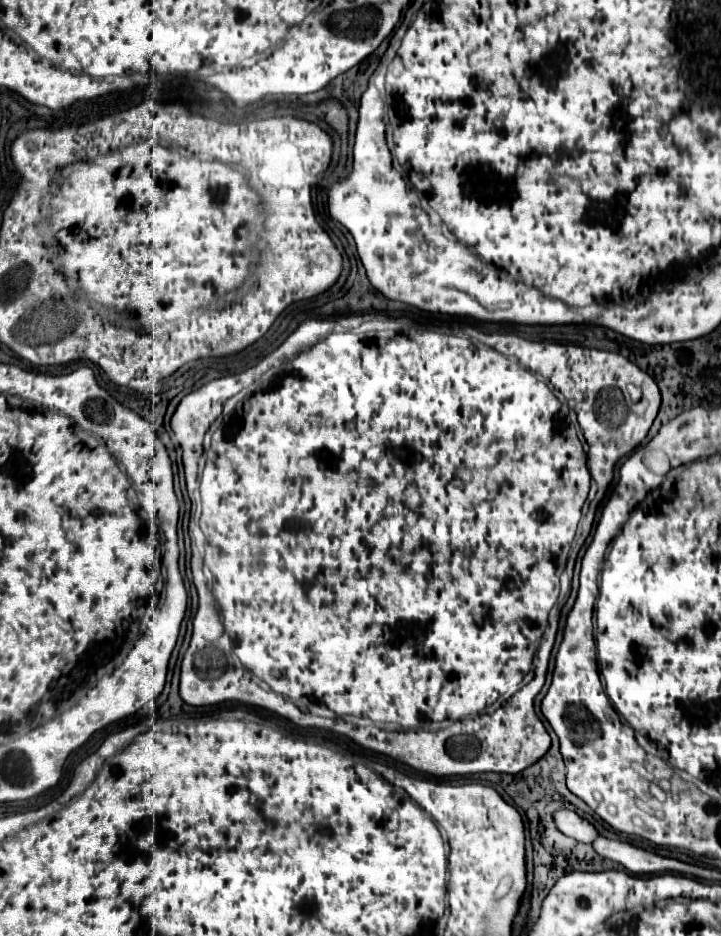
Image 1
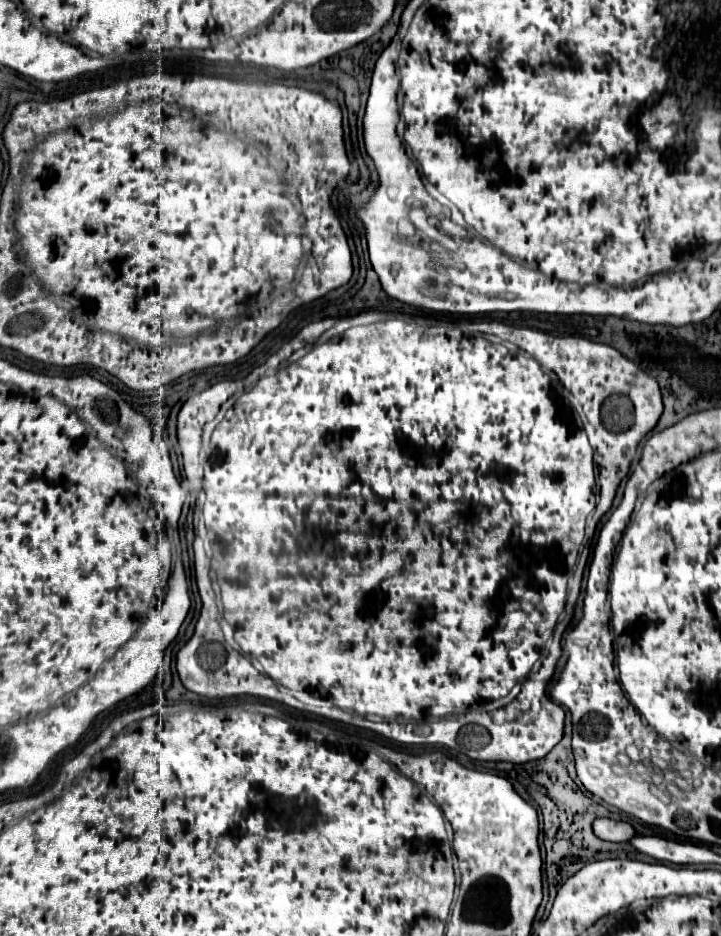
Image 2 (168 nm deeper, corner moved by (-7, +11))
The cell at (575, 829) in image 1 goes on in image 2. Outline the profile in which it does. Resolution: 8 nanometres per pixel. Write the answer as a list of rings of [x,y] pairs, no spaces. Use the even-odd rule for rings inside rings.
[[[597,818],[593,830],[601,840],[609,840],[609,842],[629,842],[631,838],[637,836],[635,828],[629,822],[611,820],[611,818]]]

